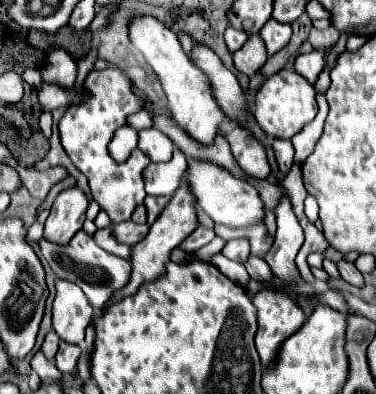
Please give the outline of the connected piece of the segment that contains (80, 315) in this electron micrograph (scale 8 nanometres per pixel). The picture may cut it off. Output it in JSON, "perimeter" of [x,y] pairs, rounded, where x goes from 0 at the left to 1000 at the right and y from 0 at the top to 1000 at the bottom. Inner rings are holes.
{"perimeter":[[[149,713],[149,759],[138,789],[138,825],[154,855],[176,871],[213,876],[229,850],[229,830],[250,815],[250,779],[229,759],[223,739],[186,713]]]}

